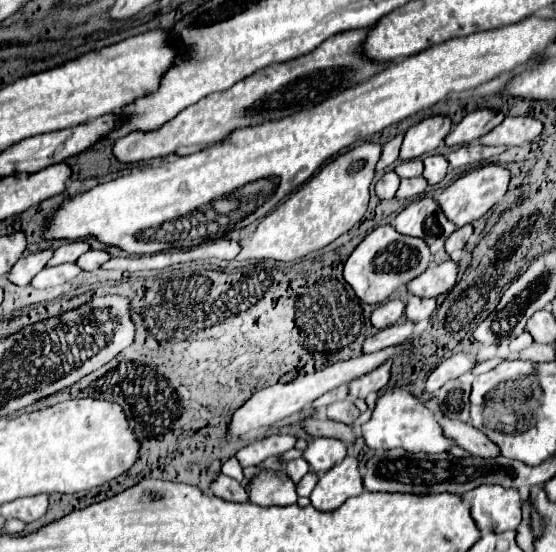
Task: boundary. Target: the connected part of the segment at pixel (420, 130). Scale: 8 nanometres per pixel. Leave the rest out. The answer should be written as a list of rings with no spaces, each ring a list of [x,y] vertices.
[[[429,116],[421,120],[419,124],[411,126],[405,134],[403,146],[401,146],[401,160],[419,158],[431,150],[435,150],[445,136],[451,130],[451,118],[449,116]]]

